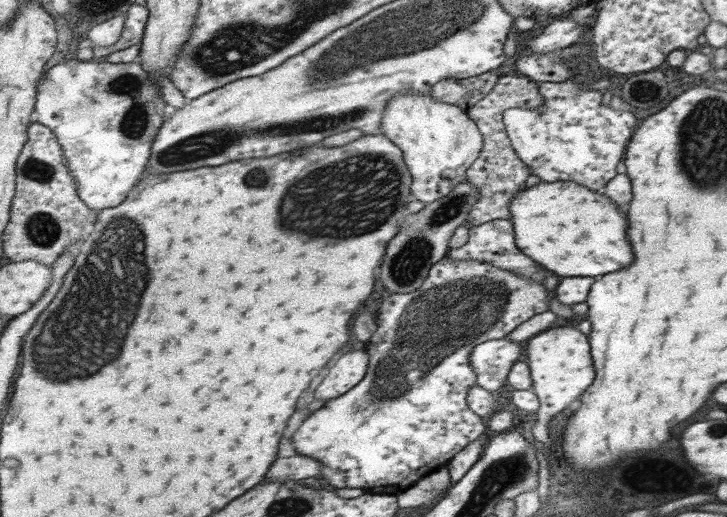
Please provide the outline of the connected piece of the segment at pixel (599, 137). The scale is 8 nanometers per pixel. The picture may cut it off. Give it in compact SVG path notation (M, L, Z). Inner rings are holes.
M575 80L566 82L547 82L540 87L544 102L541 109L512 108L504 114L506 130L518 151L519 158L531 166L533 174L543 182L575 181L589 190L601 190L615 176L615 166L623 160L625 144L637 126L637 118L632 112L621 112L601 104L602 92L591 88L582 90Z

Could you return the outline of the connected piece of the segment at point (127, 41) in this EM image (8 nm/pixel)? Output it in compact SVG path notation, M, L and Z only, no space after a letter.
M129 4L125 10L127 20L125 20L125 30L116 45L107 48L97 47L97 56L101 54L106 59L113 52L121 51L142 42L145 29L149 20L150 10L146 6L139 4Z

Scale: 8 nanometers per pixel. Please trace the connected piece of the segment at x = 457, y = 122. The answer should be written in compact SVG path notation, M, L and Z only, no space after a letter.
M413 92L409 95L395 96L387 105L382 131L403 150L407 166L415 178L410 186L410 192L418 202L427 205L448 196L458 184L468 180L467 172L478 160L484 147L483 134L468 111L450 103L436 102L432 94L417 95Z

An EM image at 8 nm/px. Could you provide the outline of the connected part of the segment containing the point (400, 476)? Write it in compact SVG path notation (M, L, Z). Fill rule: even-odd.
M489 264L487 268L487 277L477 277L471 280L459 280L455 283L447 283L442 287L431 288L423 292L409 293L413 296L411 304L405 306L405 293L393 294L387 296L381 304L381 310L376 317L378 329L375 331L373 338L365 345L367 353L370 354L370 369L367 376L354 388L343 394L342 397L337 397L328 400L324 405L306 417L302 424L295 430L291 439L293 439L293 446L297 450L297 454L313 457L321 461L321 476L324 478L326 484L335 488L361 488L364 492L381 494L399 495L405 492L410 487L416 485L422 480L422 477L434 473L439 468L447 466L450 460L457 454L461 453L463 449L467 448L473 441L485 437L489 433L489 426L479 414L475 414L471 410L470 403L467 400L469 390L478 384L478 374L475 373L474 365L471 362L471 354L477 345L484 344L489 340L506 338L518 329L524 322L530 321L535 315L543 314L549 310L551 304L551 297L555 296L553 288L545 288L543 282L533 282L533 280L523 277L515 271L503 269L501 267Z

